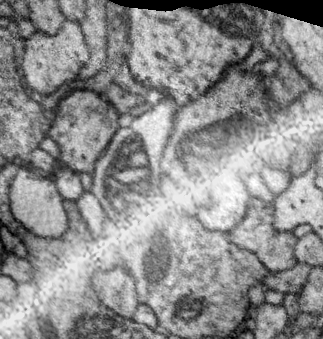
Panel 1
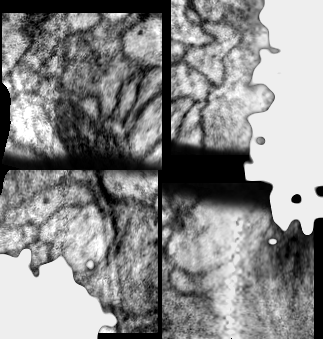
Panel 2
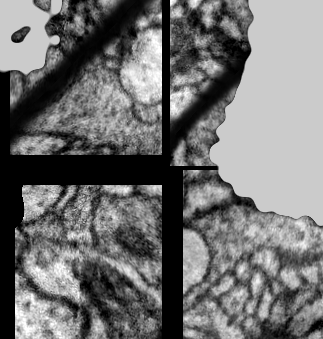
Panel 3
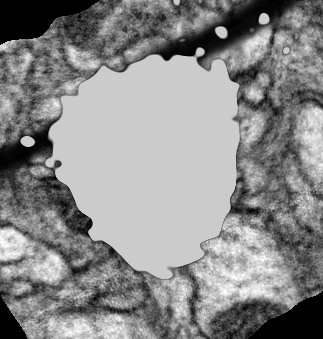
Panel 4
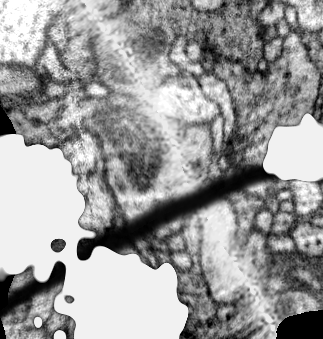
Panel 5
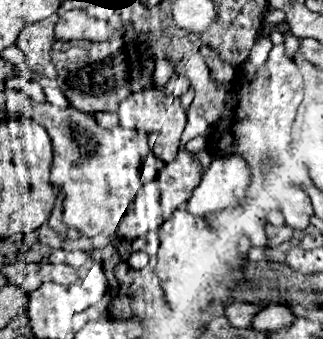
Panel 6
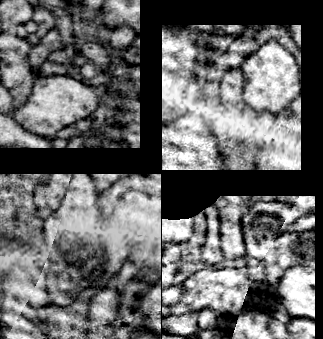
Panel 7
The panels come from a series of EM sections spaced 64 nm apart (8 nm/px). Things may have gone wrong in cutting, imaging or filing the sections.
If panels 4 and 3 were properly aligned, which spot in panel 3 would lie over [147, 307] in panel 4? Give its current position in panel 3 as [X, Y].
[47, 225]

